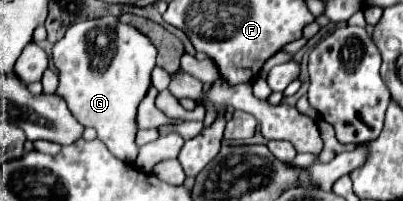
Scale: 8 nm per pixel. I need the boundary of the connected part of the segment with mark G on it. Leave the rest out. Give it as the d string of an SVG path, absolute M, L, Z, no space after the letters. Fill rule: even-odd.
M97 18L77 22L67 30L65 38L55 44L53 62L59 70L57 94L67 100L69 110L83 126L93 126L97 130L97 136L101 138L101 142L105 142L111 154L115 154L123 162L133 162L137 156L135 114L139 102L151 86L151 70L155 66L157 52L143 32L139 32L131 24L115 20L117 18ZM107 26L115 28L111 62L91 62L89 34L95 34L95 28Z

